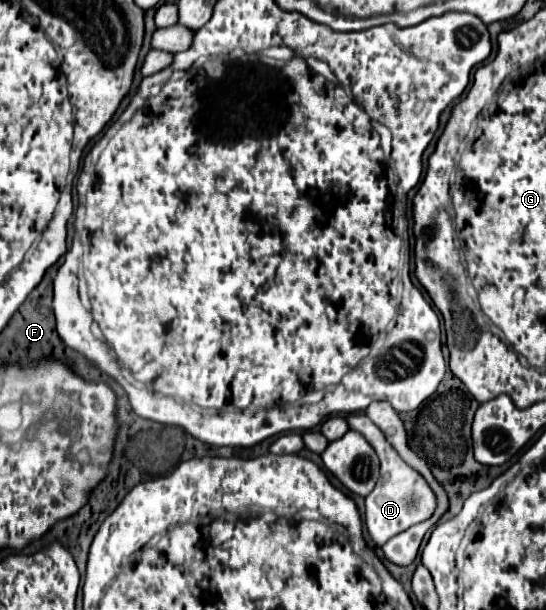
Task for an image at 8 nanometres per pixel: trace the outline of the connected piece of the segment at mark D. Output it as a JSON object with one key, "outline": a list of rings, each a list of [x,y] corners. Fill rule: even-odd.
{"outline":[[[365,413],[349,415],[347,423],[353,431],[359,431],[373,445],[373,449],[377,451],[377,455],[381,459],[381,477],[379,477],[375,489],[365,497],[365,525],[369,529],[369,535],[373,537],[373,541],[377,545],[385,545],[397,533],[429,519],[435,513],[437,499],[435,499],[433,489],[425,483],[425,479],[397,455],[397,451],[385,439],[381,429]]]}

